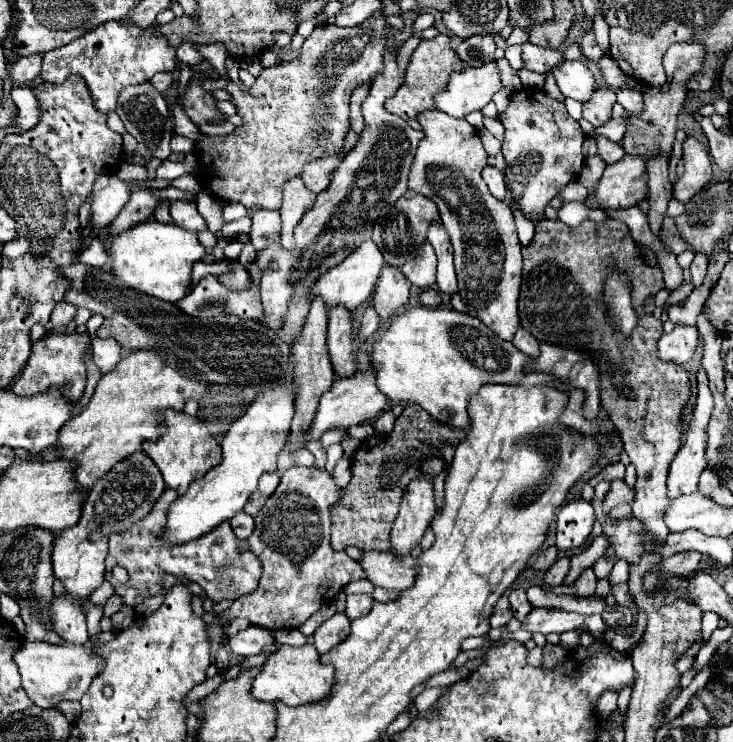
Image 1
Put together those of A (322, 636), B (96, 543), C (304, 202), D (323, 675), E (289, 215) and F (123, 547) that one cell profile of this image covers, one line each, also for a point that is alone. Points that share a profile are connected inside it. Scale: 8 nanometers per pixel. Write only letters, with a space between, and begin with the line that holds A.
A
B
C E
D
F

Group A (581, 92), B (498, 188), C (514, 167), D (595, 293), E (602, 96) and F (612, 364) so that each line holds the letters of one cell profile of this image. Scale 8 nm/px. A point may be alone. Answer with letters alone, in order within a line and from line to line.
A
B
C
D F
E

